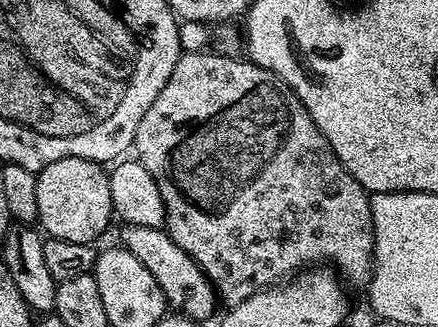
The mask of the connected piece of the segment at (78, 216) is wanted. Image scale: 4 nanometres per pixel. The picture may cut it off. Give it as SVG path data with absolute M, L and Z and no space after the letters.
M70 155L61 161L53 161L45 165L45 169L37 174L37 209L39 210L38 226L50 238L94 244L99 235L113 223L108 168L102 163L85 159L82 155Z

